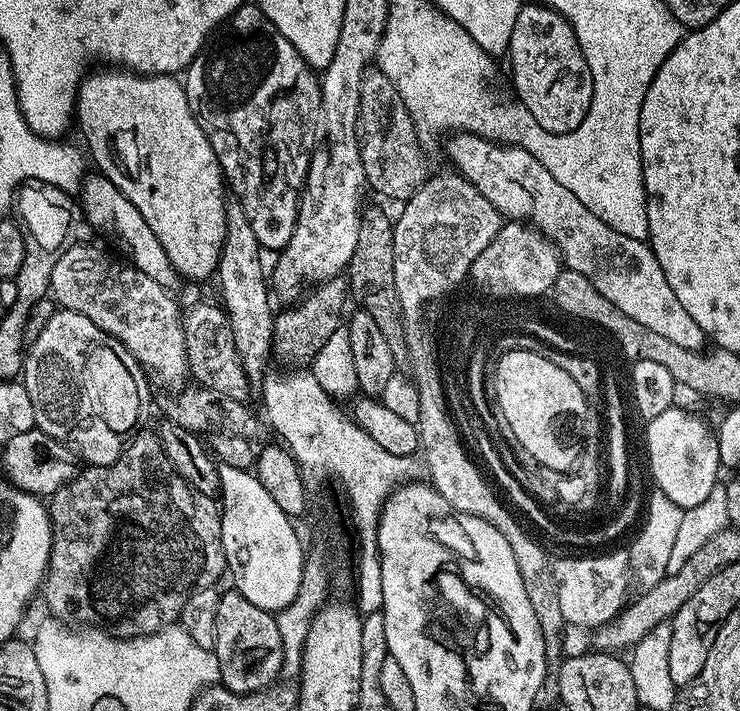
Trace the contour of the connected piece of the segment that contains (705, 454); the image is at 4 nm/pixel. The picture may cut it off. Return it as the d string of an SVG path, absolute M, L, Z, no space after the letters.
M673 406L645 425L652 478L661 491L659 493L682 510L698 506L719 483L718 474L722 472L716 435L698 417L697 413Z

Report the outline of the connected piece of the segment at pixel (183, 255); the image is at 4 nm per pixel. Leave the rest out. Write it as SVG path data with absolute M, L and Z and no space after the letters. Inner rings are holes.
M131 70L108 71L112 72L96 72L93 76L92 73L85 75L80 82L80 89L76 92L74 120L78 128L80 124L80 132L84 135L85 142L88 143L87 155L90 157L91 163L93 160L100 167L97 168L99 175L114 182L114 186L118 186L118 190L122 190L122 194L126 194L126 198L130 198L130 202L134 202L138 214L142 214L142 218L146 218L146 226L150 226L150 230L154 230L154 238L158 238L158 242L162 242L162 250L166 250L166 258L170 258L177 277L183 278L185 276L188 280L204 280L211 272L213 275L220 267L221 246L225 238L225 214L227 212L226 199L224 200L224 192L226 196L224 171L220 169L220 163L206 138L206 134L202 134L202 126L198 126L194 114L190 114L190 102L186 102L184 85L175 75L153 76L151 74L137 74Z

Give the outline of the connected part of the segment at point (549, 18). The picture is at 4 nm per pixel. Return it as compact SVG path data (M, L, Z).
M539 2L524 3L514 22L514 34L510 34L506 60L512 63L515 99L524 105L542 130L566 134L582 126L590 110L594 86L582 46L565 16Z

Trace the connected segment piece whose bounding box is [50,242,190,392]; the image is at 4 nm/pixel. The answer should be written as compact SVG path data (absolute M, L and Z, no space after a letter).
M91 243L76 244L58 262L52 271L51 299L57 300L60 308L69 308L78 314L83 314L96 326L106 330L116 340L122 342L135 357L141 369L149 378L160 386L168 387L169 391L179 391L186 378L189 377L188 359L185 358L185 332L182 310L179 309L167 289L159 286L154 278L137 272L131 266L123 268L115 264L104 252L91 248Z

